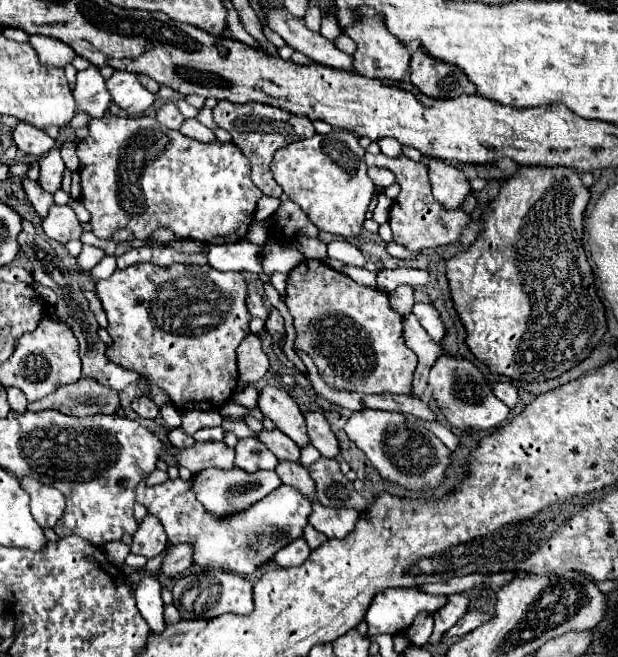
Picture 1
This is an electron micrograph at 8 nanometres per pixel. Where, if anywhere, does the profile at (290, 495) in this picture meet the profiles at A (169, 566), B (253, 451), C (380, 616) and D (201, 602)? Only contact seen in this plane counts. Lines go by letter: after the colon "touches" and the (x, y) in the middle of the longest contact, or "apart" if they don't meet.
A: touches (188, 545)
B: apart
C: apart
D: touches (229, 571)

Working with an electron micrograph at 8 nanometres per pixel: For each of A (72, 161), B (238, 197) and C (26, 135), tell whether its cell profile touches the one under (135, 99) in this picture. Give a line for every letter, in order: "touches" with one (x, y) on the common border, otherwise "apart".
A: apart
B: touches (135, 116)
C: apart

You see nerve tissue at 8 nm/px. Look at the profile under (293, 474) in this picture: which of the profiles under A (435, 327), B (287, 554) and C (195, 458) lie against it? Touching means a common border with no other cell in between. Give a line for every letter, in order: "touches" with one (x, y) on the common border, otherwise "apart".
A: apart
B: apart
C: apart

